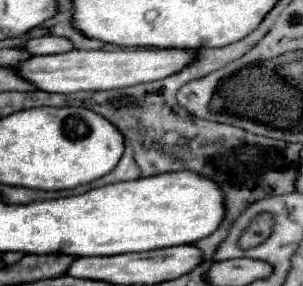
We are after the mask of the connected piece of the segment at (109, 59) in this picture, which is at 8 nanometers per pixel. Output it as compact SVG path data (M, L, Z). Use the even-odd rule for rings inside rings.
M118 48L114 50L68 51L62 55L30 57L18 67L18 73L30 83L48 93L74 93L74 91L108 91L124 89L146 81L160 81L184 69L194 61L192 49Z

